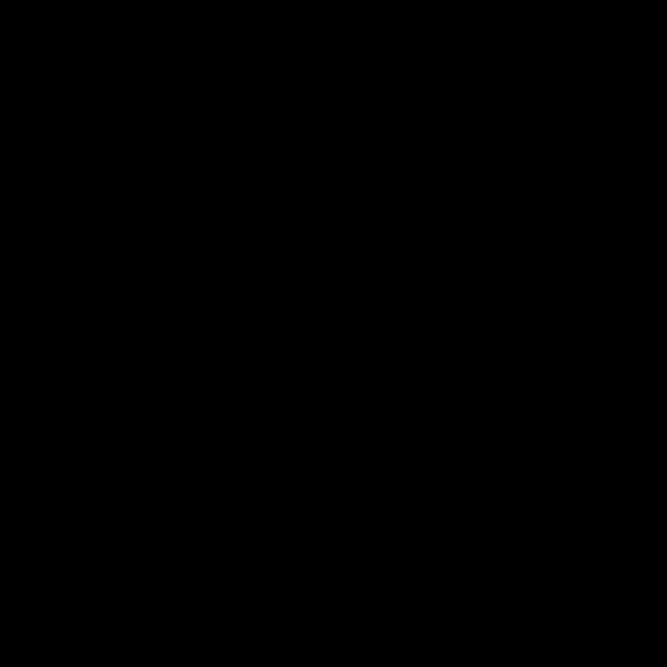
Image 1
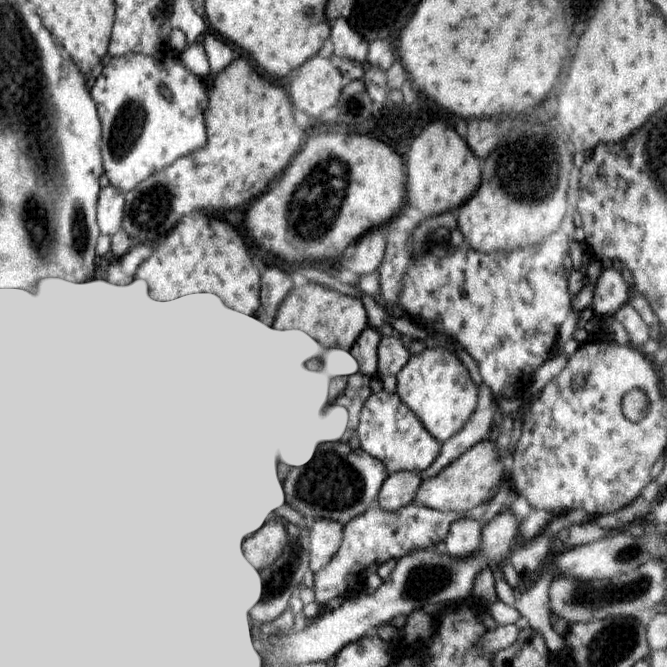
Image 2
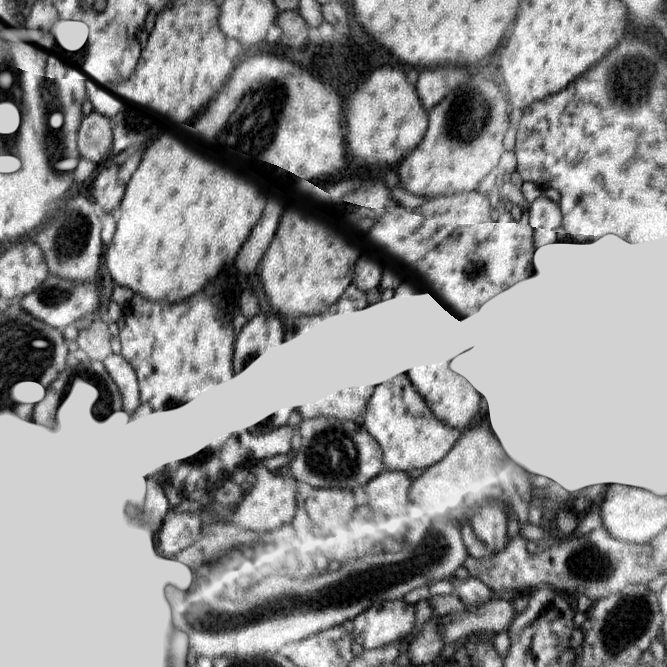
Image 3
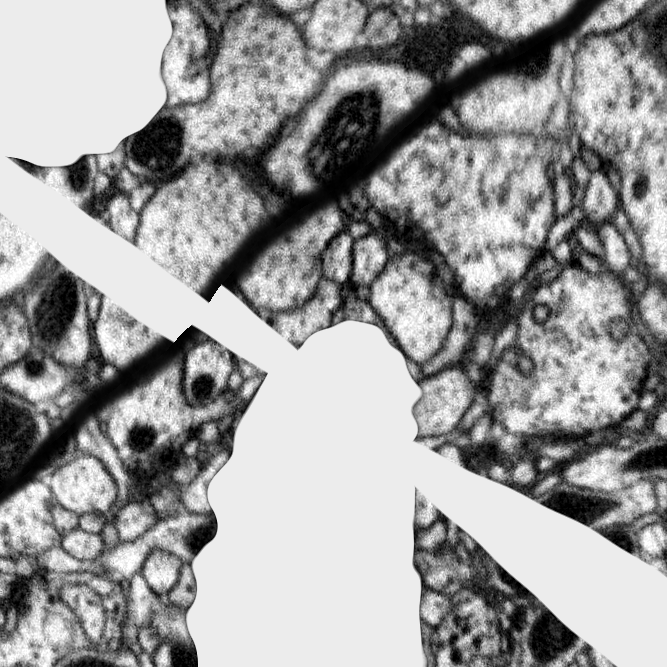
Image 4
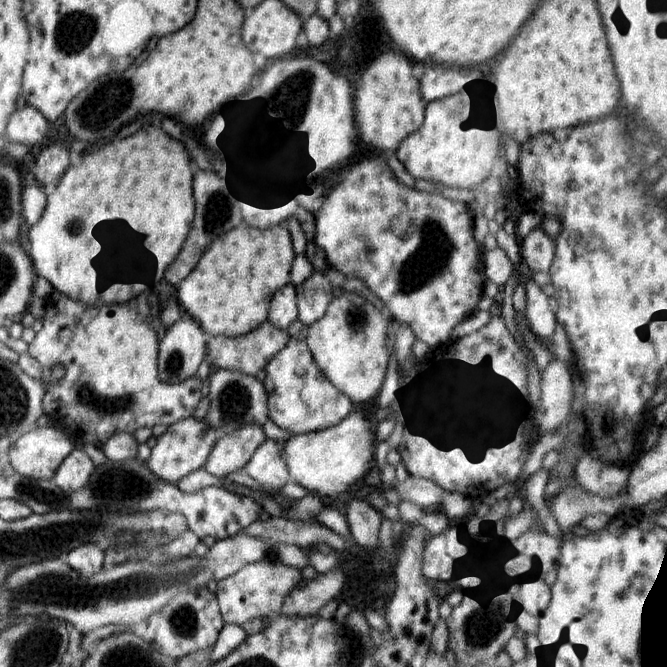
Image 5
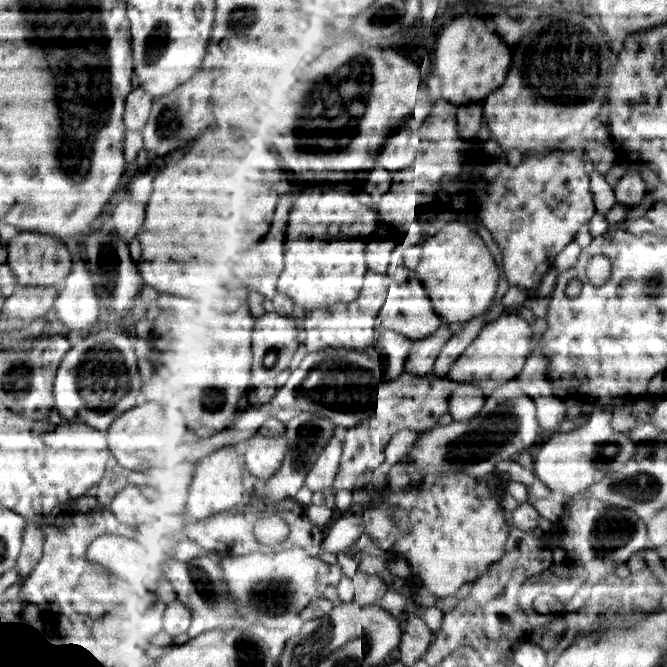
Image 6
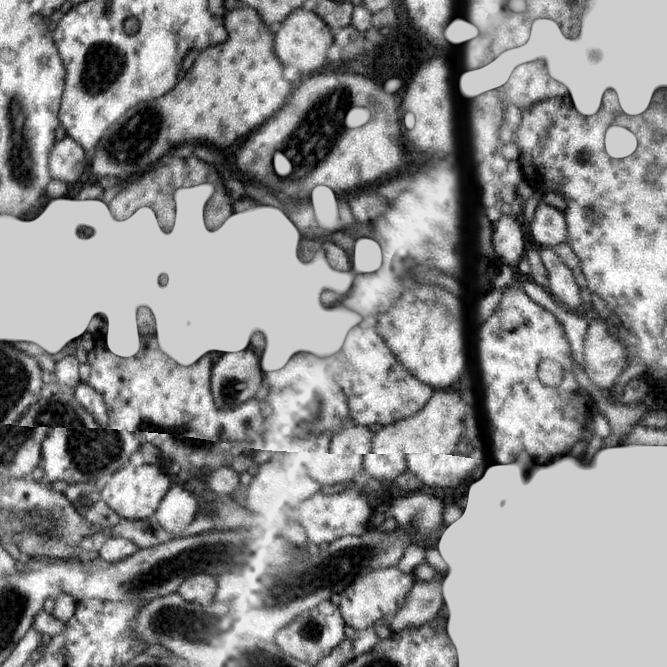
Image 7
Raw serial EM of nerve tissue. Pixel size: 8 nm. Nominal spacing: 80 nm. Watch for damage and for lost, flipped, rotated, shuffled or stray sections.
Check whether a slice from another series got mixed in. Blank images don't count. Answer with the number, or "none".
none

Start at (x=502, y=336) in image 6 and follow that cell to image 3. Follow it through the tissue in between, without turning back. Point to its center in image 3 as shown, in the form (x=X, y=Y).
(x=462, y=481)

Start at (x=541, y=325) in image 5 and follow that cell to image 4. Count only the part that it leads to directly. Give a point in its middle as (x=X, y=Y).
(x=617, y=257)

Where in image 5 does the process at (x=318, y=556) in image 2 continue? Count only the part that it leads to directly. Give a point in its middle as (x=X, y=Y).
(x=233, y=452)

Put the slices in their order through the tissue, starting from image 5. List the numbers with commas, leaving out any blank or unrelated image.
5, 7, 3, 4, 2, 6

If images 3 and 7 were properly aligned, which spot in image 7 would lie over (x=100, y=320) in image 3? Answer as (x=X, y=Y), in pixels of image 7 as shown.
(x=74, y=350)

